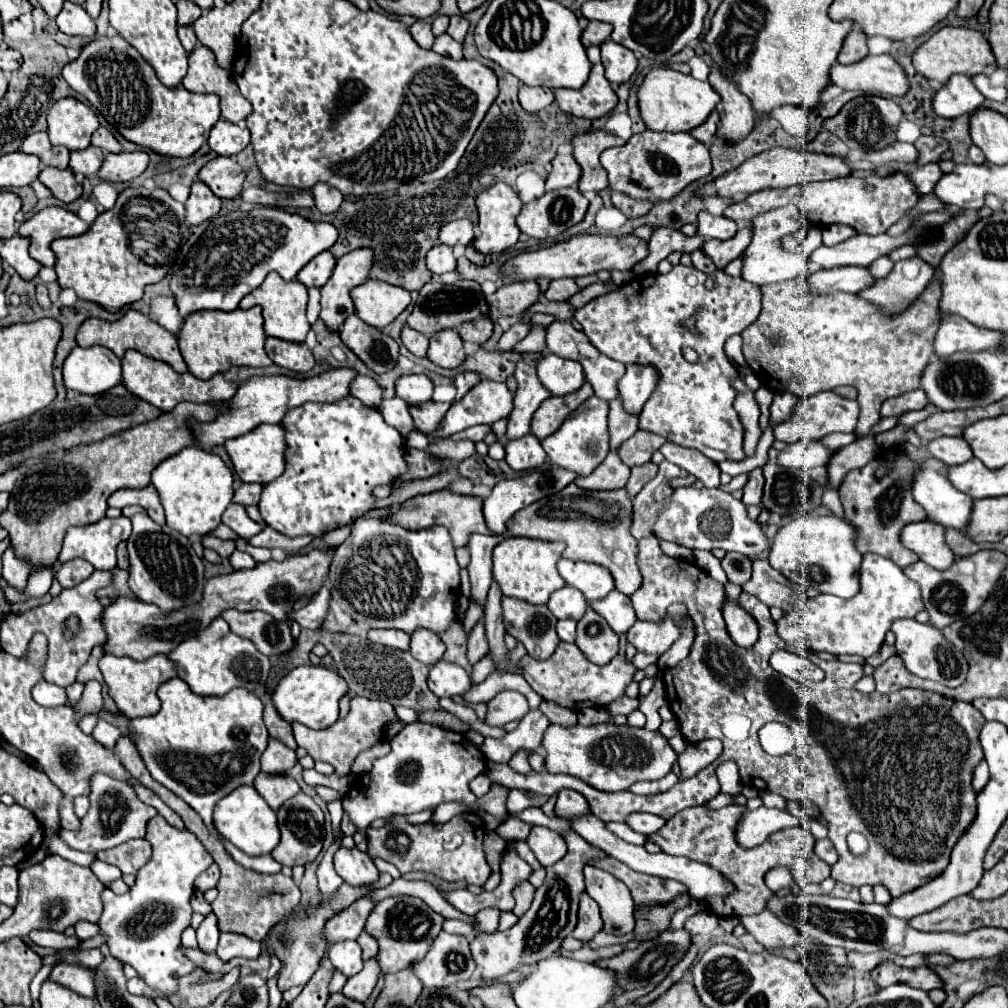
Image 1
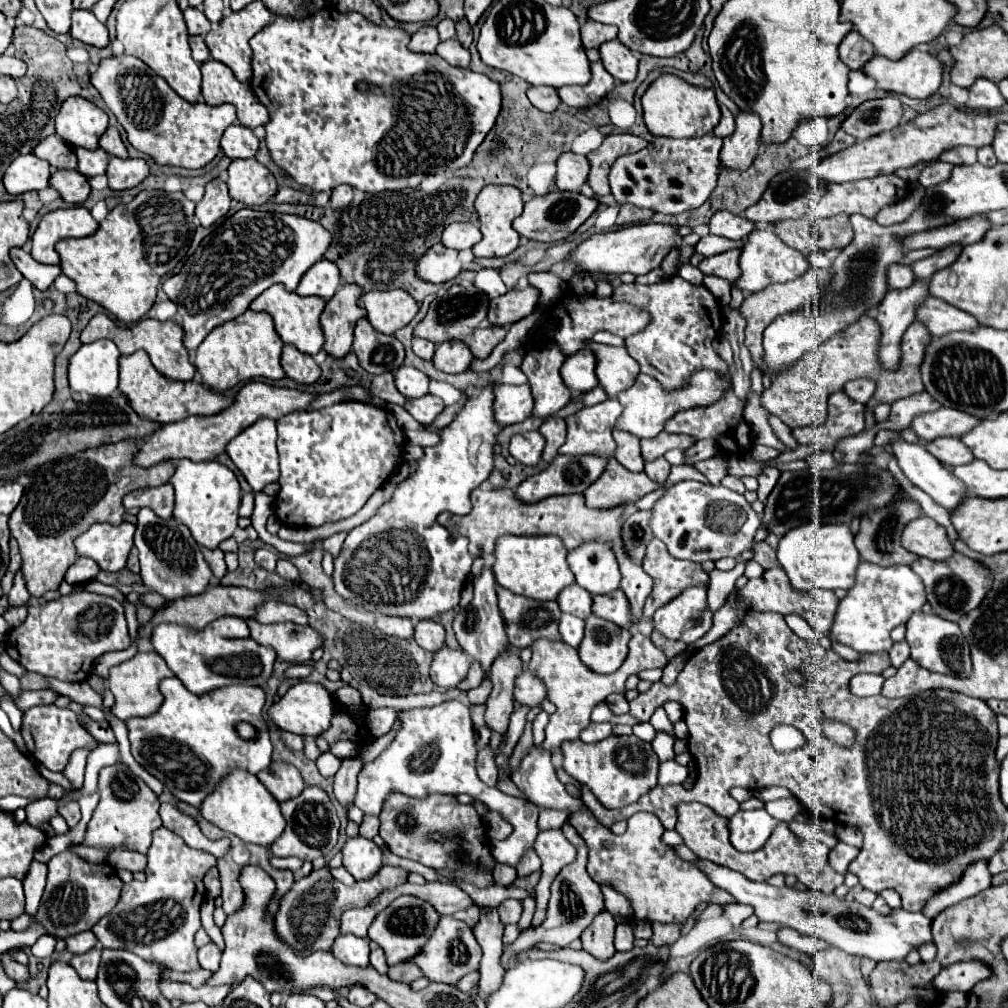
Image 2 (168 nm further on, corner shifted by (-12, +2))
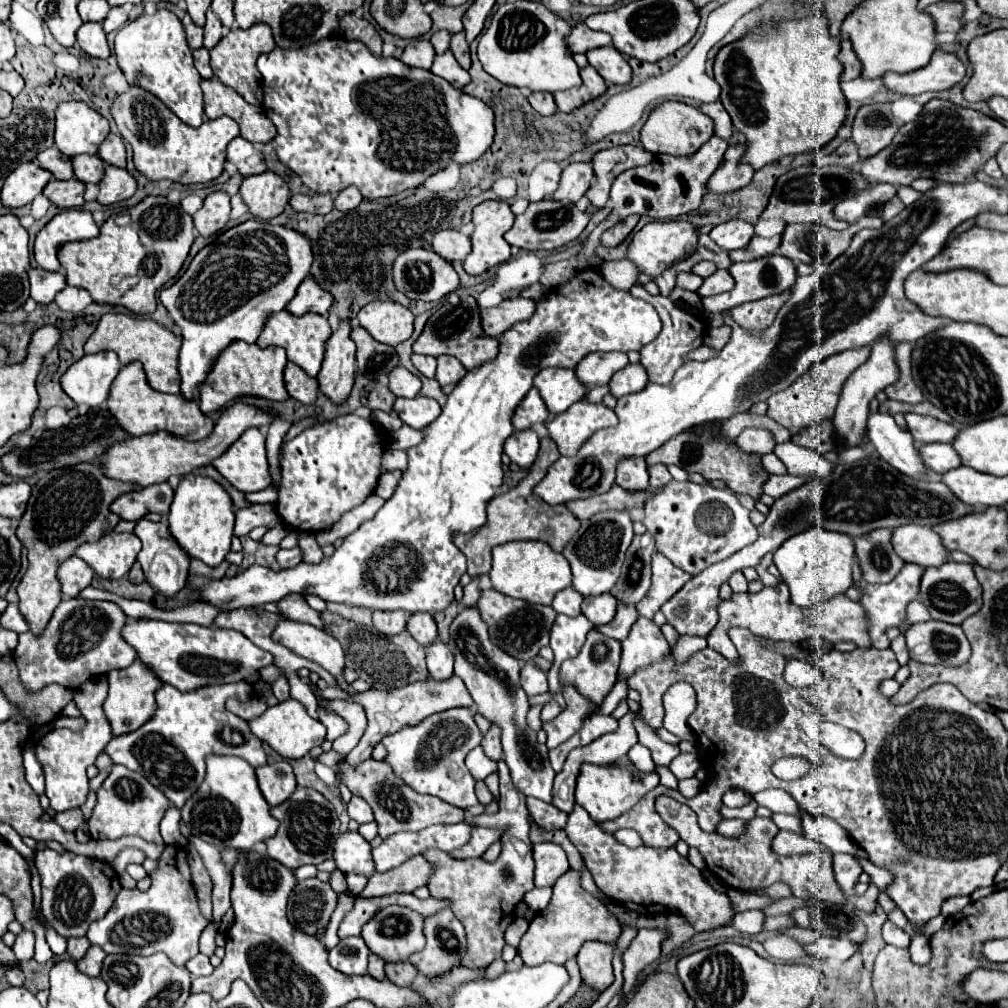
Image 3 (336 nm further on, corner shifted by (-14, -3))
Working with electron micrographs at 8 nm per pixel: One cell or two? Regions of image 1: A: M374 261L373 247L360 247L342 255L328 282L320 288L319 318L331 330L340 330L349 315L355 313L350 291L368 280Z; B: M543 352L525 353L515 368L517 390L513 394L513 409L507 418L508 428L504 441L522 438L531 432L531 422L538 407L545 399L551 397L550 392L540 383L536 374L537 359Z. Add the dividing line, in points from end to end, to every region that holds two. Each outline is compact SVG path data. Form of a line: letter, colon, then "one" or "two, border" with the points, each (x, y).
A: one
B: one

